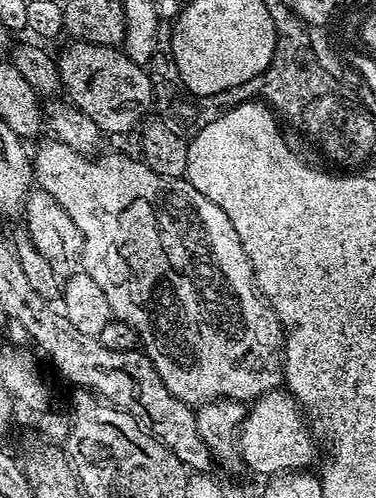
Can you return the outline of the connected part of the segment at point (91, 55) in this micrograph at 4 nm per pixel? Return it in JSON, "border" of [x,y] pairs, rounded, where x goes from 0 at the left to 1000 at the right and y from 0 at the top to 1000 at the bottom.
{"border":[[[205,80],[181,90],[152,112],[157,167],[176,199],[237,229],[277,269],[356,259],[407,217],[394,139],[356,129],[335,104],[290,88],[229,88],[223,80]]]}

